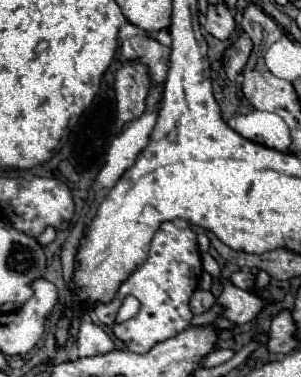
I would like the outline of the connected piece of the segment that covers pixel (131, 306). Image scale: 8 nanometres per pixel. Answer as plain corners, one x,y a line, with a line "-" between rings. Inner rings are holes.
126,297
124,303
122,303
122,307
120,307
120,313
124,313
124,315
118,317
118,321
126,321
126,319
134,317
134,315
138,313
138,309
140,309
138,299
136,299
136,297

